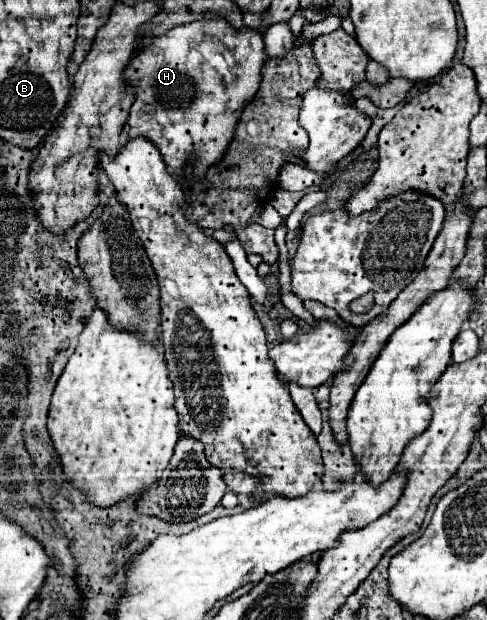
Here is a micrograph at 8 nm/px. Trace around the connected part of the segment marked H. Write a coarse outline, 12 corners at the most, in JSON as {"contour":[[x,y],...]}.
{"contour":[[177,25],[139,51],[129,137],[183,183],[223,157],[267,61],[259,29]]}

